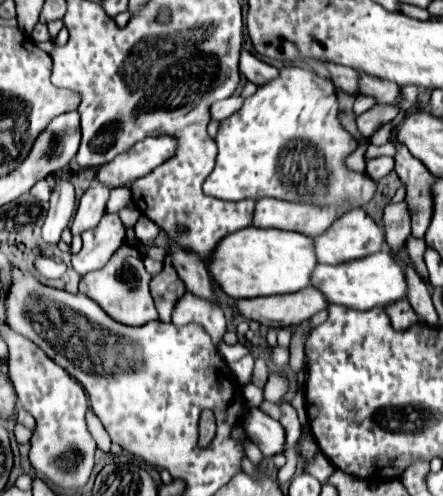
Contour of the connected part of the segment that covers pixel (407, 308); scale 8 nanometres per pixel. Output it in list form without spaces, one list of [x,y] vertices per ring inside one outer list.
[[[404,300],[404,304],[392,304],[392,308],[386,308],[388,316],[392,318],[392,326],[396,330],[406,330],[410,328],[412,324],[418,322],[412,306],[408,304],[408,300]]]

